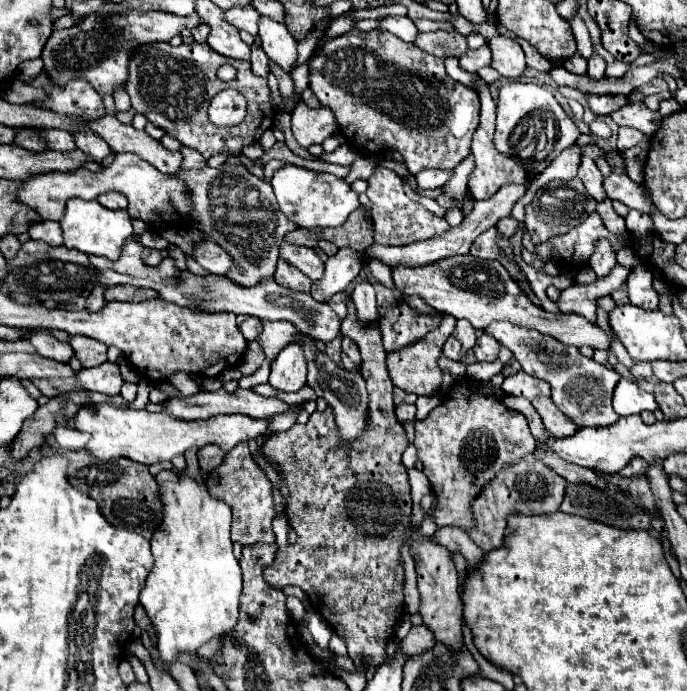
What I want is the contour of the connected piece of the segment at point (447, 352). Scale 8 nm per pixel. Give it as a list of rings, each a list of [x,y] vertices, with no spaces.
[[[449,336],[449,340],[443,346],[443,356],[451,358],[451,360],[459,360],[461,358],[461,342],[453,336]]]

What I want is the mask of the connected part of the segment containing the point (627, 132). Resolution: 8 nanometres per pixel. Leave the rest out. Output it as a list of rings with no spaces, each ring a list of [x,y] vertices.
[[[619,128],[619,136],[617,136],[617,150],[623,152],[627,148],[633,148],[637,146],[639,142],[643,140],[649,140],[643,132],[635,130],[635,128]]]

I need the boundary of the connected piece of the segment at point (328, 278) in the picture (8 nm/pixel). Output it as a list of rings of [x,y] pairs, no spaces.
[[[341,248],[337,254],[329,256],[325,262],[325,274],[319,282],[313,284],[311,296],[313,300],[327,302],[333,294],[343,292],[361,272],[363,264],[359,262],[359,256],[351,248]]]

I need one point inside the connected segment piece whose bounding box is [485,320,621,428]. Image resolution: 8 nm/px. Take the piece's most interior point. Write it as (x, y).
(581, 388)

